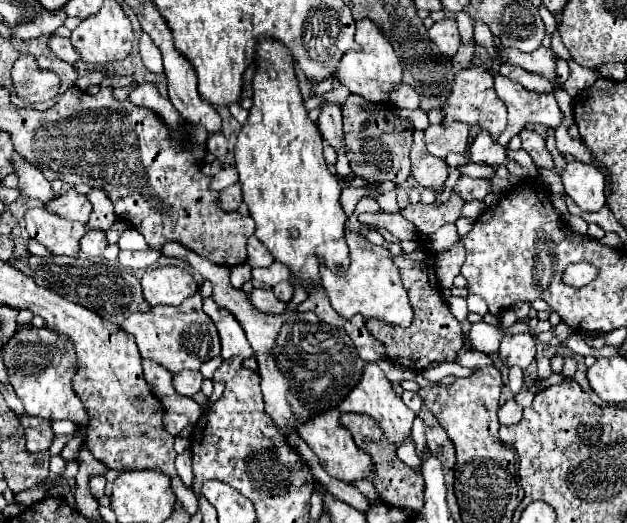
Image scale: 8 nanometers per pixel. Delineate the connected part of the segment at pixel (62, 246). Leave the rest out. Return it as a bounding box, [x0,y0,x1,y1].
[24,208,86,258]

